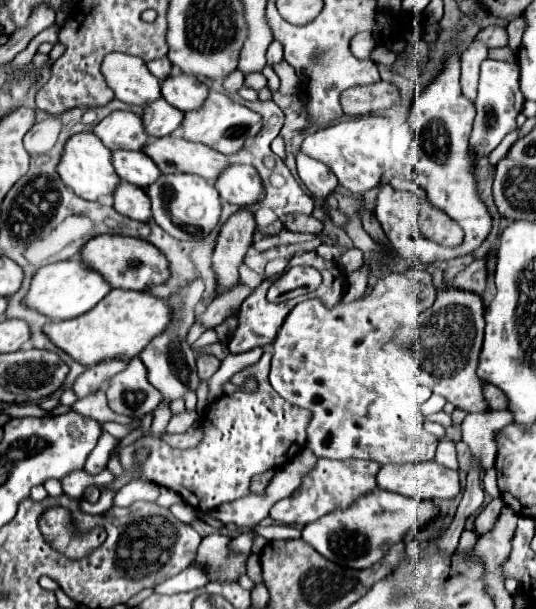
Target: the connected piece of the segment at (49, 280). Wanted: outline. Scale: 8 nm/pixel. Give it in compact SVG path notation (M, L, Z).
M72 258L72 260L62 260L56 264L42 266L32 278L32 286L24 304L52 320L70 320L92 310L110 290L112 286L102 278L98 270L90 268L80 258Z

